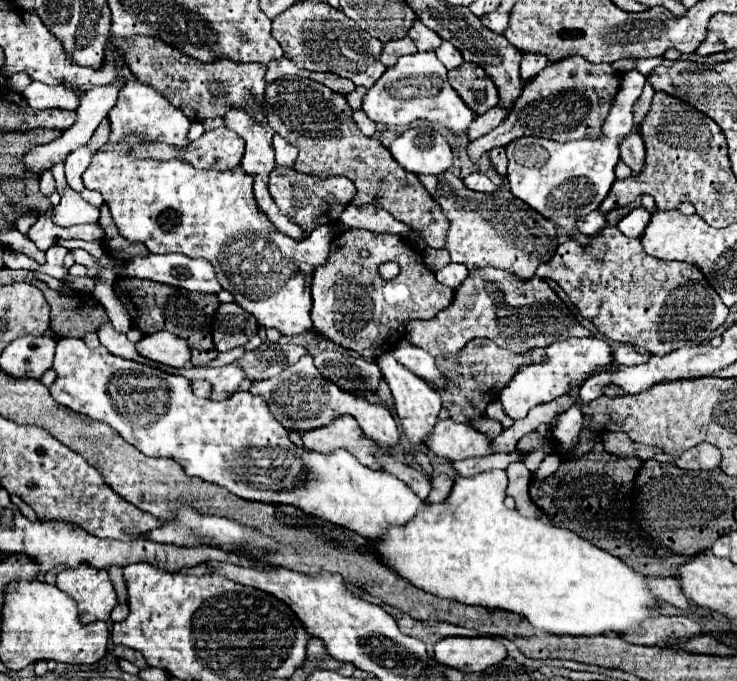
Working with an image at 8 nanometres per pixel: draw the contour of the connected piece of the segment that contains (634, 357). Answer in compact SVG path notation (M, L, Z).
M618 344L614 348L614 364L624 364L624 366L636 366L646 362L646 354L640 354L634 346L626 346L626 344Z

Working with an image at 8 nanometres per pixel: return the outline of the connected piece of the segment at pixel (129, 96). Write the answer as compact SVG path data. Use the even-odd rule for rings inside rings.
M128 68L122 70L122 76L126 78L126 84L118 94L116 106L108 114L108 120L112 124L112 132L116 132L116 134L144 132L148 138L152 138L156 142L186 146L188 144L186 134L188 134L188 128L190 128L190 120L178 108L174 108L166 98L162 98L160 92L156 92L154 88L136 80Z

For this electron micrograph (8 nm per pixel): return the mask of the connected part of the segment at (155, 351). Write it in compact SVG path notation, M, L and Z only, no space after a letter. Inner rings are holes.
M156 332L144 336L136 344L138 352L154 362L172 366L172 368L182 368L190 366L190 346L186 340L180 336L174 336L172 332Z

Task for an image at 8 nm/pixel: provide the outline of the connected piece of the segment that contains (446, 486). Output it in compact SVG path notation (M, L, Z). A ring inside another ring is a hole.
M438 474L432 478L432 490L428 494L428 500L430 504L438 504L438 502L444 502L452 490L452 484L454 480L448 476L448 474Z

